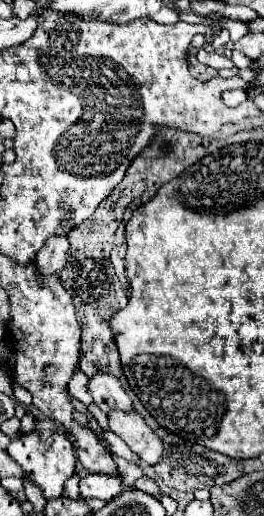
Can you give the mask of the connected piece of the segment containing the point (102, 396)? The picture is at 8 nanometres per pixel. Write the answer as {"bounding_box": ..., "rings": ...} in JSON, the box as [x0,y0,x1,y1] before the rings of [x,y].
{"bounding_box":[88,368,132,412],"rings":[[[96,368],[96,372],[88,380],[88,392],[96,406],[100,406],[104,412],[110,410],[110,406],[122,406],[122,410],[132,410],[132,400],[124,392],[120,380],[112,374],[102,372]]]}

